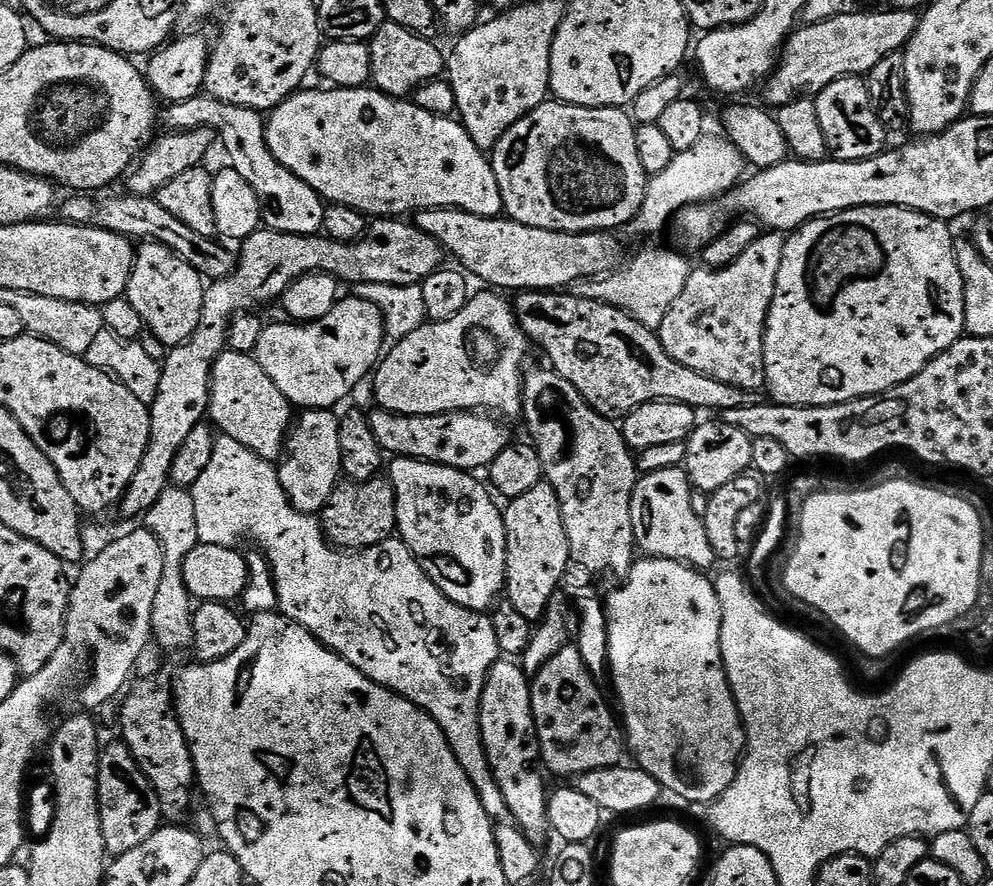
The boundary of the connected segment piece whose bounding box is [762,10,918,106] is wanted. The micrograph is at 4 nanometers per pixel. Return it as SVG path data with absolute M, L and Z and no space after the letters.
M845 10L829 20L797 27L785 40L780 58L763 85L765 98L773 106L789 104L795 100L814 98L826 90L826 86L847 76L867 77L868 72L882 62L882 58L903 50L916 30L917 13L891 11Z

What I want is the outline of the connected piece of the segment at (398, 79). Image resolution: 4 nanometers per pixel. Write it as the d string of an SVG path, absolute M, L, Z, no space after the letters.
M386 20L369 41L371 83L387 96L408 98L422 85L441 79L446 72L446 56L429 37L406 30L397 23Z

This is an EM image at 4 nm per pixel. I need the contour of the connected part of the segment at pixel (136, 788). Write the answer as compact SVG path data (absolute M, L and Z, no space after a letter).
M123 742L103 745L96 781L104 851L109 857L115 858L126 854L126 850L134 850L134 846L142 846L142 842L146 842L146 838L162 826L158 794L154 786L150 786L146 774L142 774L134 754L130 754Z

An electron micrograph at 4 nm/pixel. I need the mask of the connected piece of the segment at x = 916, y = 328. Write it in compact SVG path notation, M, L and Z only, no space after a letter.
M851 208L845 212L833 212L831 216L820 216L791 233L784 241L782 266L778 266L776 289L764 335L767 395L775 403L786 406L830 406L860 400L863 396L879 396L914 378L914 374L918 374L934 357L961 339L966 332L964 283L958 270L956 240L948 228L951 227L945 221L909 208Z

